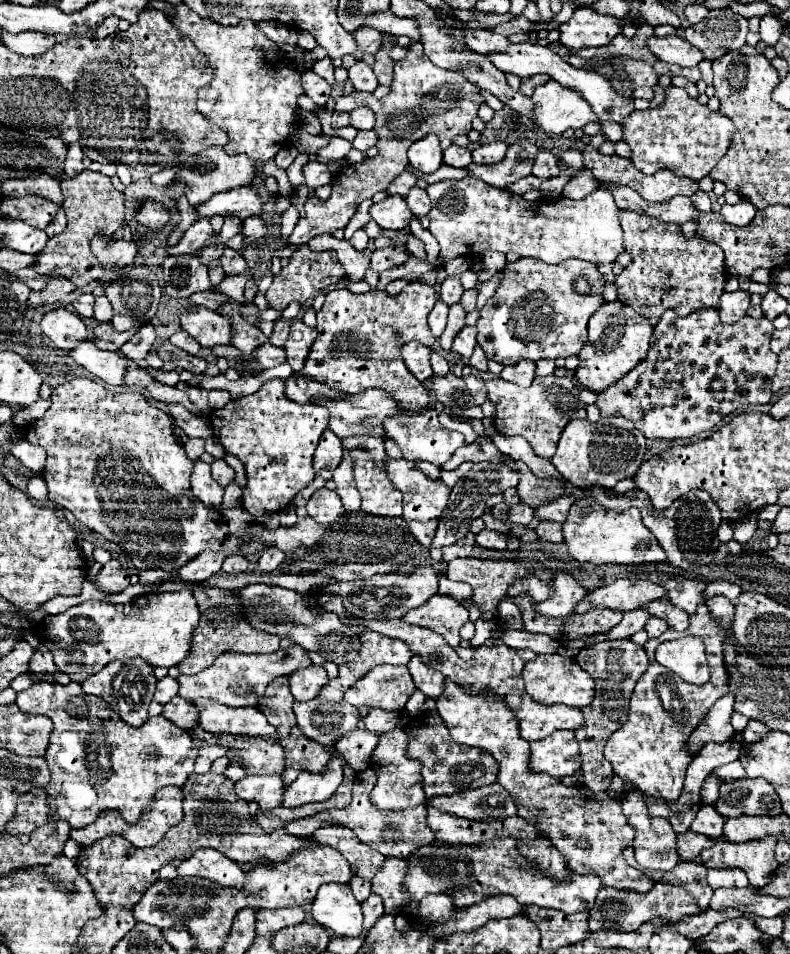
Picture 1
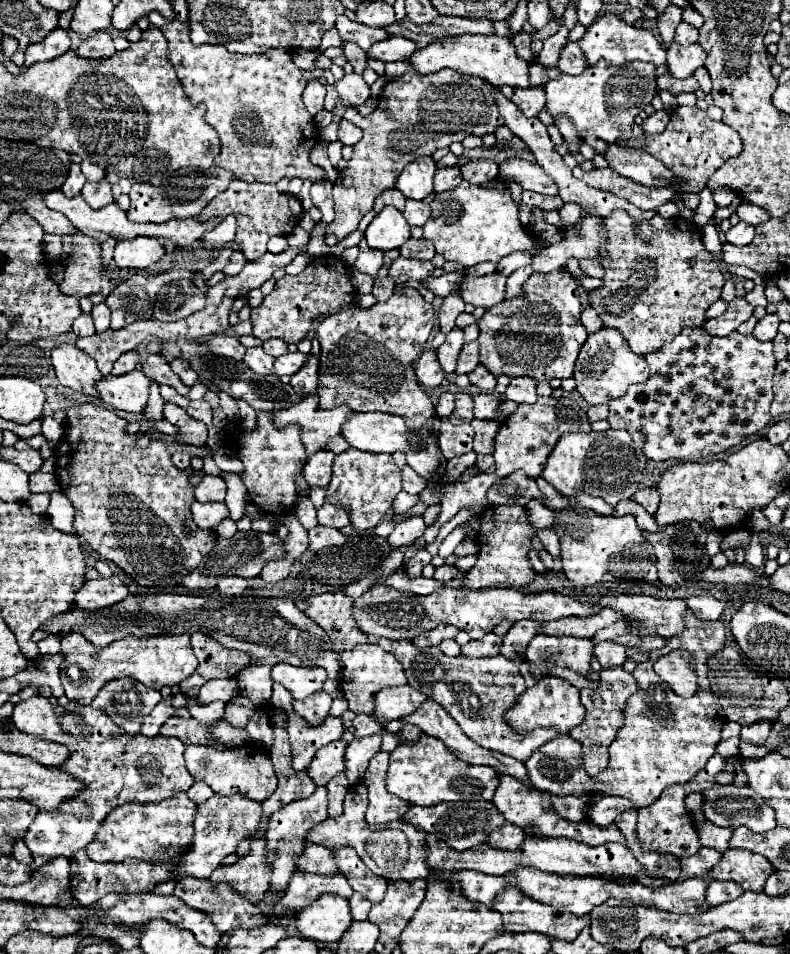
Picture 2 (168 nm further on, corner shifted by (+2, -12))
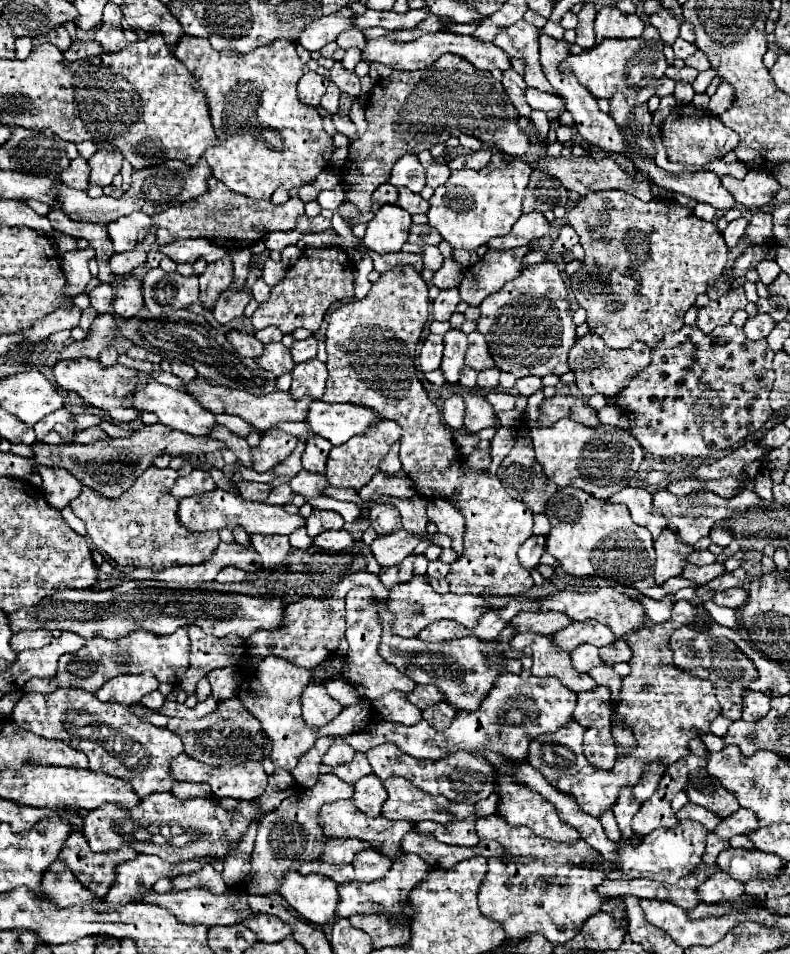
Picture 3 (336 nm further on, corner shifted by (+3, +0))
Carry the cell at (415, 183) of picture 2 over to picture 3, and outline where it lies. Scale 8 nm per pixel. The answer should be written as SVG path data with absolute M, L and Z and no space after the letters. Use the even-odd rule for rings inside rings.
M404 155L394 165L390 183L396 187L408 187L414 193L420 193L426 185L426 169L420 165L416 155Z

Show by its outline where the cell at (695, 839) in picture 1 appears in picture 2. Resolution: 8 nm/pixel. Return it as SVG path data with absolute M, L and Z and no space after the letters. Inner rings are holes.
M701 847L695 855L681 859L681 873L685 877L701 877L707 871L711 871L721 859L721 853L715 849Z

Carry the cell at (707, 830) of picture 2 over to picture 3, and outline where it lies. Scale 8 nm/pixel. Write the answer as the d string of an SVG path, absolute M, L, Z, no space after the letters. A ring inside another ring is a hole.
M738 809L738 813L732 813L730 817L722 819L718 823L718 827L714 829L714 833L718 837L722 837L722 839L730 839L734 835L750 833L754 829L760 829L758 817L754 817L754 813L750 813L748 809Z

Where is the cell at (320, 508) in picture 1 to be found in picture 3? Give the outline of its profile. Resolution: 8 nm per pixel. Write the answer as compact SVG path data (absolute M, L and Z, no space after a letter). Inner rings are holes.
M326 531L314 539L314 545L326 553L354 553L354 539L348 531Z

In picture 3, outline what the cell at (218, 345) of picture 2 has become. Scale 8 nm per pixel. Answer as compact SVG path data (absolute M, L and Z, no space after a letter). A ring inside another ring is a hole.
M230 331L228 333L230 343L234 345L234 349L242 355L242 357L250 357L250 359L258 359L262 355L264 343L260 343L254 335L248 333L240 333L240 331Z

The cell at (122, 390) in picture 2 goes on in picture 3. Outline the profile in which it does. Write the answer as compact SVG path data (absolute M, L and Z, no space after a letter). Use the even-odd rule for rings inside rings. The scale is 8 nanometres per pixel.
M152 379L134 395L134 405L140 411L156 413L160 423L194 437L208 437L218 425L214 413L202 409L194 397Z

